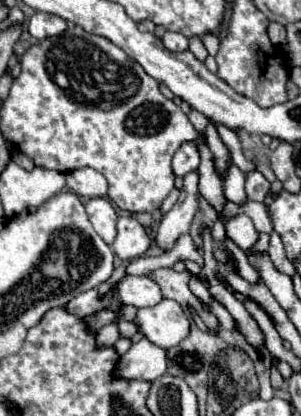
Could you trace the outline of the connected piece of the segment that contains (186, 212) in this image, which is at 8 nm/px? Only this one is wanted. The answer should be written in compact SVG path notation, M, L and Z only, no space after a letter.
M197 172L187 174L185 176L185 186L181 190L179 200L175 202L173 210L169 210L163 220L161 226L157 230L155 242L161 250L171 250L173 244L177 242L177 238L181 234L187 234L193 222L193 216L199 208L199 194L197 194Z

